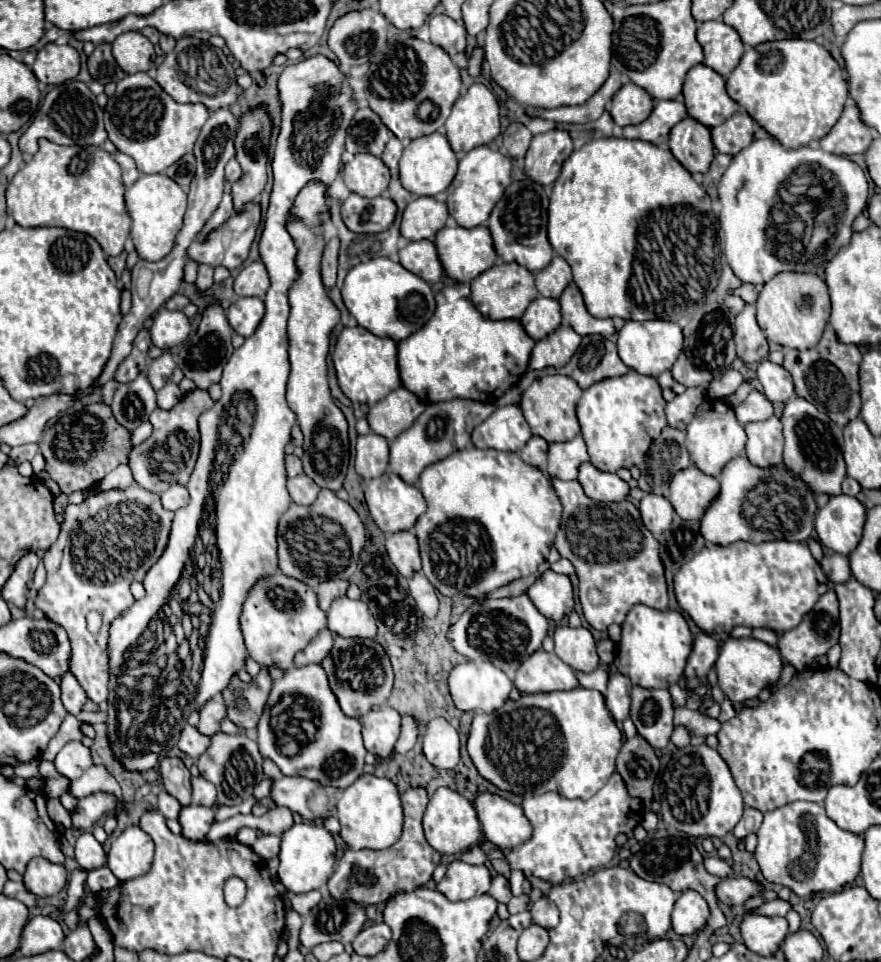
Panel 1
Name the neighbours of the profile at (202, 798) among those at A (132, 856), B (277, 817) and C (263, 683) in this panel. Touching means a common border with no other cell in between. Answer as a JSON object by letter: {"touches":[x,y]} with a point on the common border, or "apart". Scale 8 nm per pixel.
{"A":"apart","B":"apart","C":"apart"}

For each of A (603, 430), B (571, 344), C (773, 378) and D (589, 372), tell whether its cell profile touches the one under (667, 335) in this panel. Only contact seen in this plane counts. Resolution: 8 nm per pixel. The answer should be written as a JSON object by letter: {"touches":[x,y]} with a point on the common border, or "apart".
{"A":{"touches":[641,373]},"B":"apart","C":"apart","D":{"touches":[620,356]}}

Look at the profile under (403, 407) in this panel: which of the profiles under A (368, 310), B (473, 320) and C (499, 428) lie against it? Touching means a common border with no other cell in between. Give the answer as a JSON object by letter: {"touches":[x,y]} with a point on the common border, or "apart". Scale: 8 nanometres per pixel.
{"A":"apart","B":{"touches":[414,394]},"C":"apart"}

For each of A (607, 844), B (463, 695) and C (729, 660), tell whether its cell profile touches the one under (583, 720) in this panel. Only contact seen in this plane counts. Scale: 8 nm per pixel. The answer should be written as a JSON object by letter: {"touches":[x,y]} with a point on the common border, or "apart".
{"A":{"touches":[569,797]},"B":{"touches":[492,710]},"C":"apart"}

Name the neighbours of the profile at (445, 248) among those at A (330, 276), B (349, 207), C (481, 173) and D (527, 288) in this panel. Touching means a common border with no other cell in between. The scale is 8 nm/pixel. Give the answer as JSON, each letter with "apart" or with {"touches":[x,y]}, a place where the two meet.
{"A":"apart","B":"apart","C":{"touches":[471,227]},"D":{"touches":[482,272]}}

